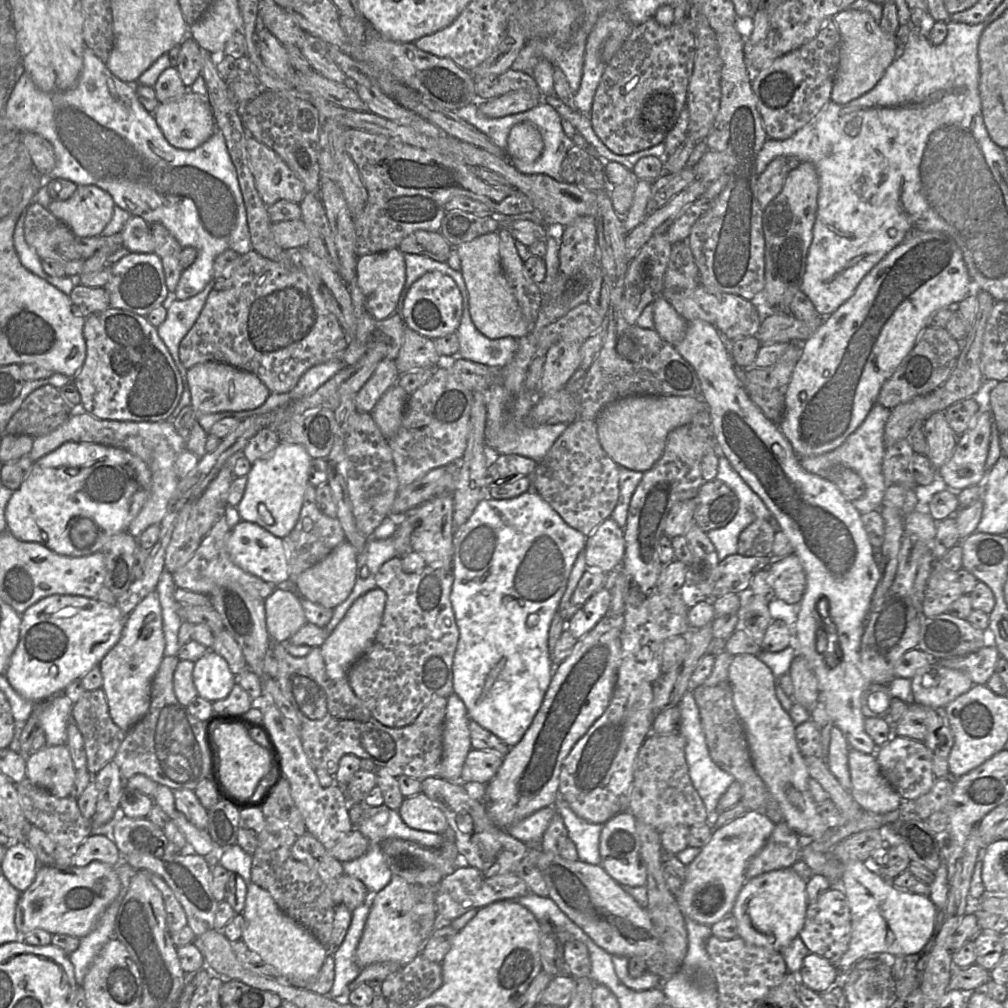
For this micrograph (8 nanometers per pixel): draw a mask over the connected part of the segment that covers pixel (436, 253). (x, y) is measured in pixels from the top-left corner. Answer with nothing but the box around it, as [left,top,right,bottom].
[398,230,452,263]

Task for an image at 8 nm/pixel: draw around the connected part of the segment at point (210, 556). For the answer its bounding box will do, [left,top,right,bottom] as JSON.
[172,516,276,599]

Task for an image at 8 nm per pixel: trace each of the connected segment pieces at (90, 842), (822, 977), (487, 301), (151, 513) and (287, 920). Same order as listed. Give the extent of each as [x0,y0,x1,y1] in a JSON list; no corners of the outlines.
[[73,834,121,866],[797,952,840,993],[454,233,528,339],[28,408,186,538],[241,882,328,980]]

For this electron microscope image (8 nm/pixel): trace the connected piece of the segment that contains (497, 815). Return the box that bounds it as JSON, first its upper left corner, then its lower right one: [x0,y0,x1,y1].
[484,616,623,829]

